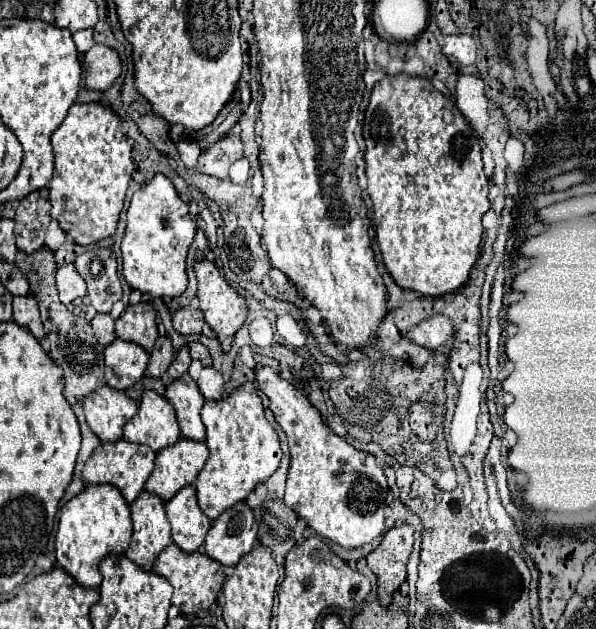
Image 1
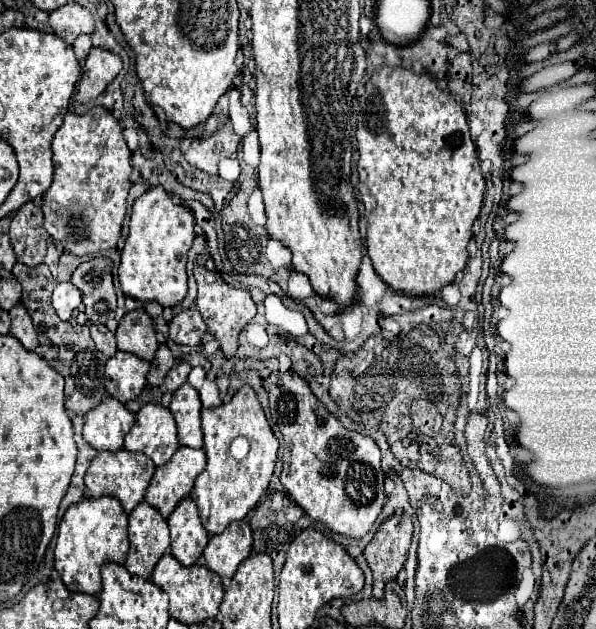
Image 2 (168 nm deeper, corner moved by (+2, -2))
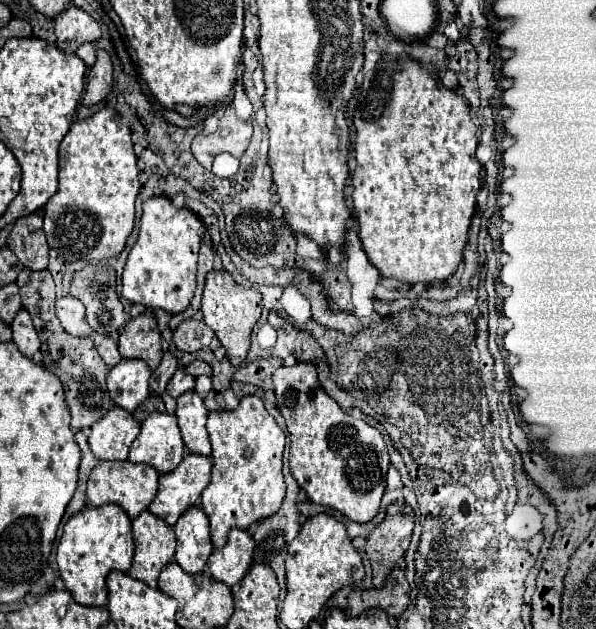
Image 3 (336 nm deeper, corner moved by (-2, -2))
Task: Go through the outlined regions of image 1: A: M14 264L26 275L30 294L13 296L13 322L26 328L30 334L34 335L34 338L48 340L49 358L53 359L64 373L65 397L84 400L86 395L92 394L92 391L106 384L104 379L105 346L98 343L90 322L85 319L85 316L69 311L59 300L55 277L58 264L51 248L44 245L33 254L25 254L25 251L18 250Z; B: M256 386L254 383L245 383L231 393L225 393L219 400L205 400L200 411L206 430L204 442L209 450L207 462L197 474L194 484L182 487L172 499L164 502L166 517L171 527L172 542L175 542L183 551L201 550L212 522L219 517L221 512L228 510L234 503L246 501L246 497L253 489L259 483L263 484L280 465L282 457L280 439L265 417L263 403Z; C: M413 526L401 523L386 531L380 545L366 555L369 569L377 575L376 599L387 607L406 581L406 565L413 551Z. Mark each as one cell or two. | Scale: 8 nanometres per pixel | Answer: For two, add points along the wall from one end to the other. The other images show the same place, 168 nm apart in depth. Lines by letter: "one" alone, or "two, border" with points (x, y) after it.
A: two, border (29, 294), (38, 302), (39, 316), (45, 338)
B: two, border (194, 484), (198, 507), (212, 521)
C: one

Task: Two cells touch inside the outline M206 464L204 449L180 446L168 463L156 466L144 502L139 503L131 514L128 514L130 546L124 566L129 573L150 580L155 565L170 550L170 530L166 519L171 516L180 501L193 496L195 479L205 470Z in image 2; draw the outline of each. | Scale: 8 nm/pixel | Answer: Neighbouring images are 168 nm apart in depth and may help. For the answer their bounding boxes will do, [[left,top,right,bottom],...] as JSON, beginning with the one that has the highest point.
[[144,446,206,520],[125,502,170,580]]

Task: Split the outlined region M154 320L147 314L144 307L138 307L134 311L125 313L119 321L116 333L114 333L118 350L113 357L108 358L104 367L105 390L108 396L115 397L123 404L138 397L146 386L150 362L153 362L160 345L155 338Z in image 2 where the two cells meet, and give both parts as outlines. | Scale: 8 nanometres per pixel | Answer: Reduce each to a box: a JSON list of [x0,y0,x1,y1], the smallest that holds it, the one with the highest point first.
[[114,307,159,362],[104,351,150,404]]

